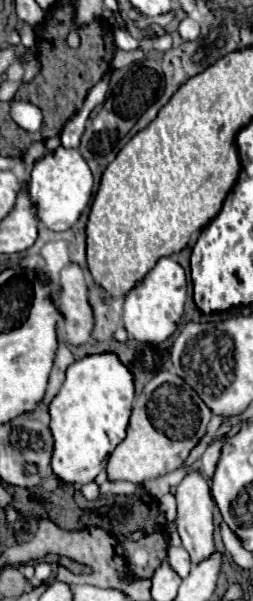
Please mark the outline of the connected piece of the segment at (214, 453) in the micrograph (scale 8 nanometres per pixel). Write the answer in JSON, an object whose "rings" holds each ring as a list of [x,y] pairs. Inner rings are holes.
{"rings":[[[226,437],[214,439],[214,441],[208,445],[208,449],[204,451],[204,455],[202,455],[202,471],[204,471],[204,475],[206,475],[208,479],[212,479],[212,475],[214,475],[216,463],[218,463],[218,459],[220,459],[220,449],[222,449],[224,443],[226,443]]]}

